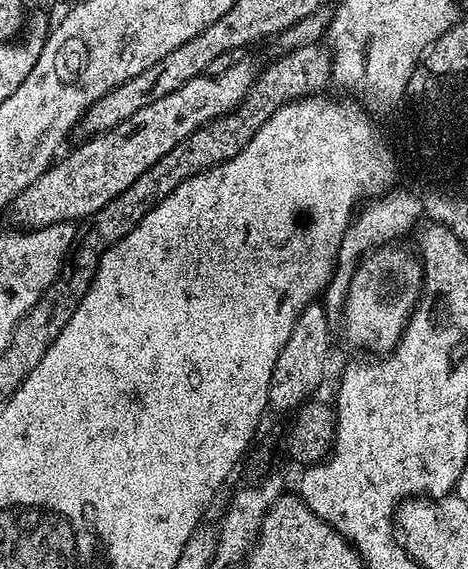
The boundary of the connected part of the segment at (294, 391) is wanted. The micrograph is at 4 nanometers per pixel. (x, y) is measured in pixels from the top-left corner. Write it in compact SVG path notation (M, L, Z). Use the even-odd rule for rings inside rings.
M313 302L298 314L294 322L294 330L290 330L290 338L286 346L282 346L282 354L278 354L278 362L274 362L274 374L270 378L268 391L268 407L274 413L295 413L301 404L317 395L316 387L324 380L324 363L328 360L328 351L332 348L332 328L323 303Z

